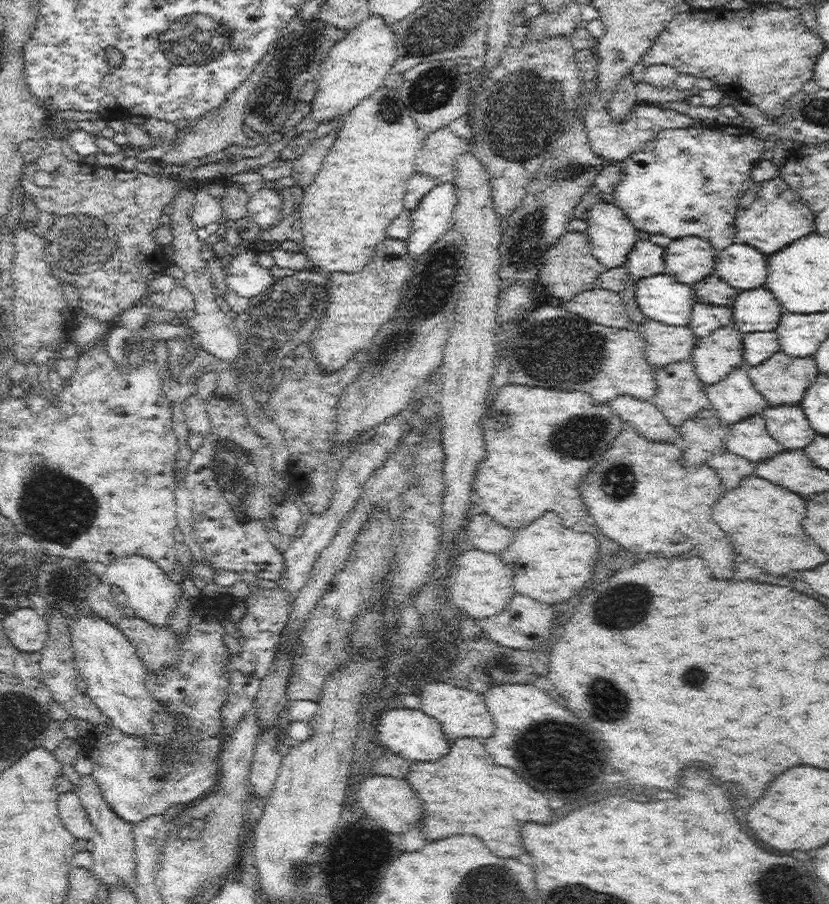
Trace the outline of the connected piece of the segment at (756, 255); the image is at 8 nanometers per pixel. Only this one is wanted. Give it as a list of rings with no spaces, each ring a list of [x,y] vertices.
[[[732,244],[718,252],[714,272],[740,291],[754,290],[766,280],[766,256],[752,246]]]

